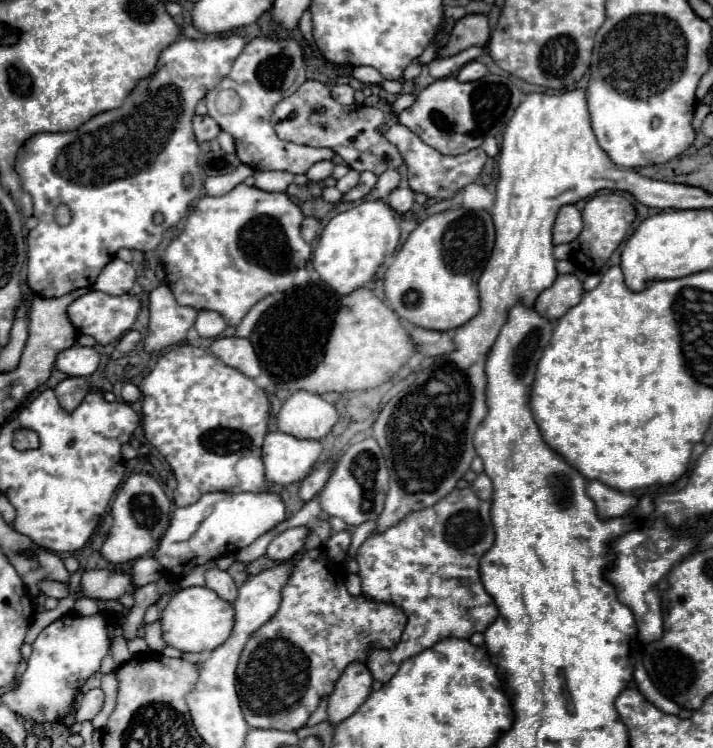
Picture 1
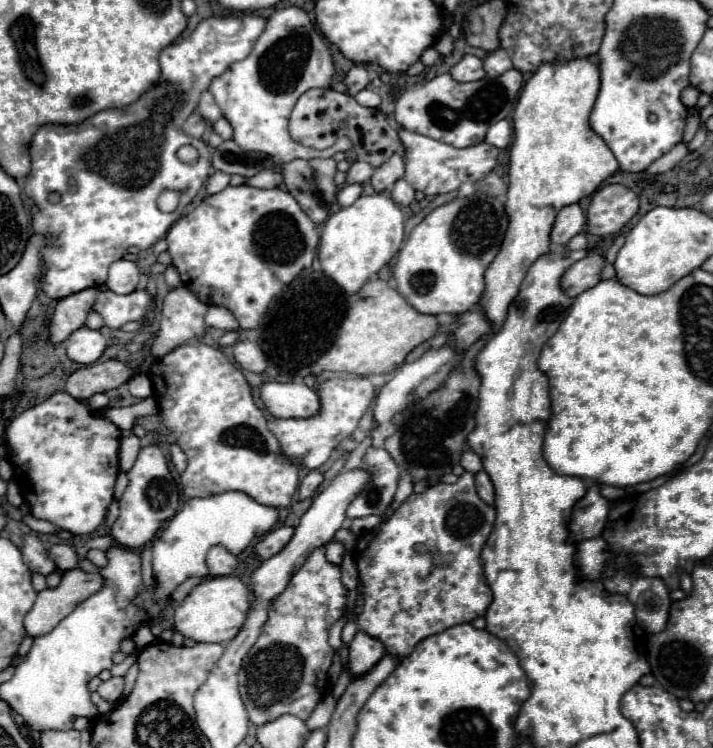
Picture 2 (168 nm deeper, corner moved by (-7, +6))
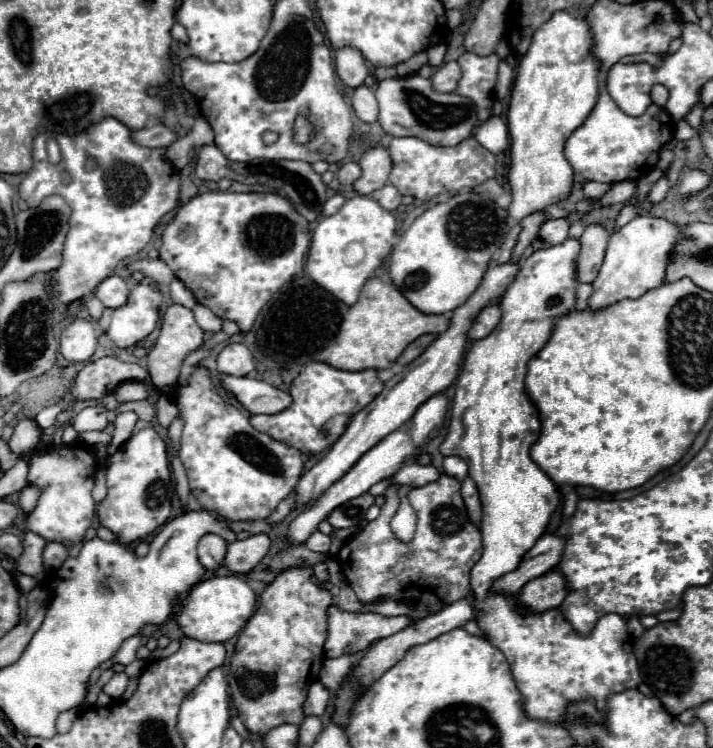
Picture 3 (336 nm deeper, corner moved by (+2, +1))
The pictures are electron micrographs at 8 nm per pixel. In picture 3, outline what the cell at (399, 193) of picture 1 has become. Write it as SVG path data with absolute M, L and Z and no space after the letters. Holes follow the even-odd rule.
M385 185L383 189L377 191L377 201L383 209L395 211L401 205L401 193L393 185Z

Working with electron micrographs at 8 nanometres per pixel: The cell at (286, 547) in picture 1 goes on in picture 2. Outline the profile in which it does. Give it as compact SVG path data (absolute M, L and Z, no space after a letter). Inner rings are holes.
M280 526L280 528L274 528L270 532L266 532L254 546L254 554L262 560L268 560L272 558L274 554L278 554L292 538L294 534L294 528L288 528L288 526Z

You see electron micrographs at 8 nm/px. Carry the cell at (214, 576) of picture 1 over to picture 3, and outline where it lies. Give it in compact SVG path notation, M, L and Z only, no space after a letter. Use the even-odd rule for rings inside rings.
M209 533L205 535L201 541L199 541L199 547L197 547L197 557L199 557L199 563L209 569L209 571L215 571L223 565L223 559L225 559L225 553L227 553L227 545L221 537Z

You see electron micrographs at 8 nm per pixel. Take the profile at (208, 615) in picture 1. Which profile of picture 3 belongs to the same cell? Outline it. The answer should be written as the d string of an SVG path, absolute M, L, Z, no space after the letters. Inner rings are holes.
M235 575L211 577L205 581L199 581L189 591L187 603L177 615L177 625L185 637L191 637L195 641L225 643L243 629L247 619L253 615L253 609L255 609L255 593L243 579Z

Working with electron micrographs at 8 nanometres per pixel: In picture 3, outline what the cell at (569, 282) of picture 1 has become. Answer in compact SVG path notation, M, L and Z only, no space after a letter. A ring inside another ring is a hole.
M589 225L581 237L581 251L575 259L575 277L579 283L593 283L607 249L609 233L601 225Z

